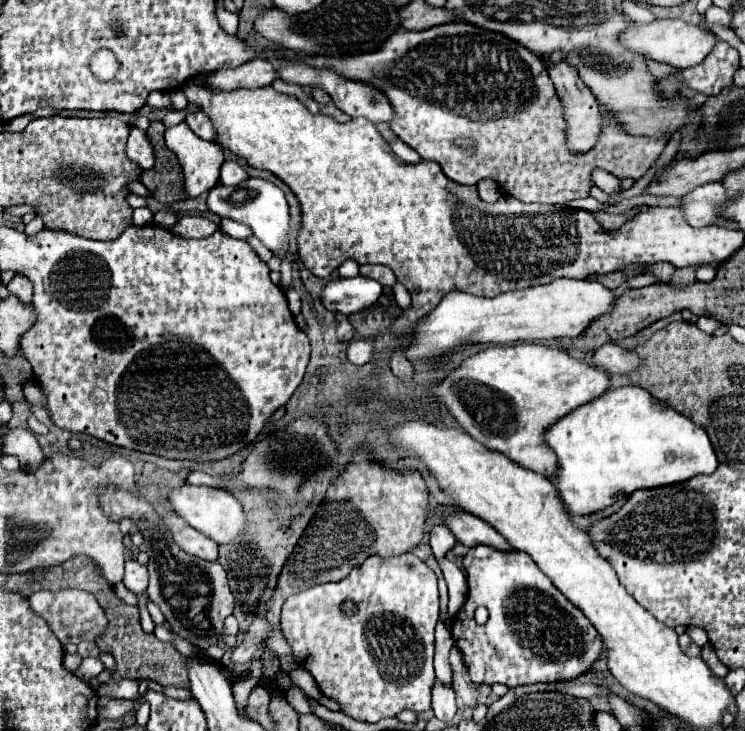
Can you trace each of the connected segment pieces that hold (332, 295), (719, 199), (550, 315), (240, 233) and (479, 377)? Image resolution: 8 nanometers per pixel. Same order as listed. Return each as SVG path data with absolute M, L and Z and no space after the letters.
M367 277L353 279L335 279L323 291L321 299L327 311L351 315L369 305L373 305L381 297L381 285Z
M717 181L717 183L707 183L703 187L697 187L695 191L683 195L679 207L685 211L685 219L687 223L691 223L691 227L721 225L717 207L723 205L725 199L727 199L725 187L721 181Z
M559 279L549 285L537 285L519 291L507 291L493 299L475 297L461 291L451 291L439 307L425 317L415 331L409 347L403 349L409 361L425 361L445 351L465 349L469 345L505 345L515 341L539 341L579 337L589 323L613 311L615 295L599 281L589 279Z
M221 218L220 229L236 239L247 239L253 235L252 230L245 224L227 218Z
M543 345L487 347L463 361L439 387L437 395L459 425L491 451L507 455L513 463L535 473L555 477L555 453L545 443L545 431L561 415L571 413L611 387L608 375L595 375L595 368L571 357L565 349Z

